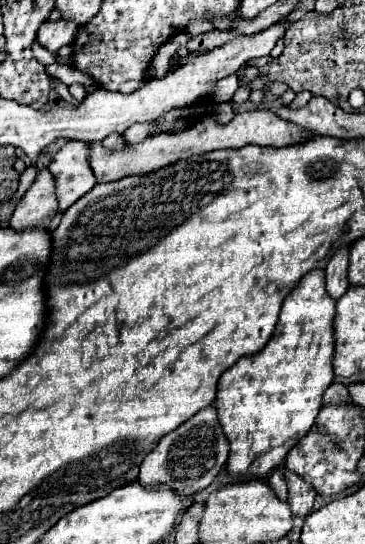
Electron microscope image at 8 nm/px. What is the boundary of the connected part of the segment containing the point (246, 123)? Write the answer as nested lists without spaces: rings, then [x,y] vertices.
[[[254,110],[254,112],[236,114],[234,120],[228,122],[228,124],[218,124],[212,118],[206,118],[206,120],[196,122],[192,128],[182,130],[178,134],[148,136],[140,144],[124,146],[124,148],[118,148],[118,150],[106,150],[102,146],[102,142],[88,142],[88,148],[90,148],[88,160],[90,160],[90,168],[92,168],[92,172],[96,176],[96,182],[116,182],[116,180],[120,180],[124,176],[148,174],[152,170],[164,168],[164,166],[174,164],[178,160],[188,160],[192,156],[206,154],[206,152],[218,150],[218,148],[242,148],[242,146],[248,146],[248,144],[282,148],[282,146],[304,144],[312,136],[314,136],[314,132],[310,128],[302,128],[298,124],[286,122],[286,120],[278,118],[270,110]]]

